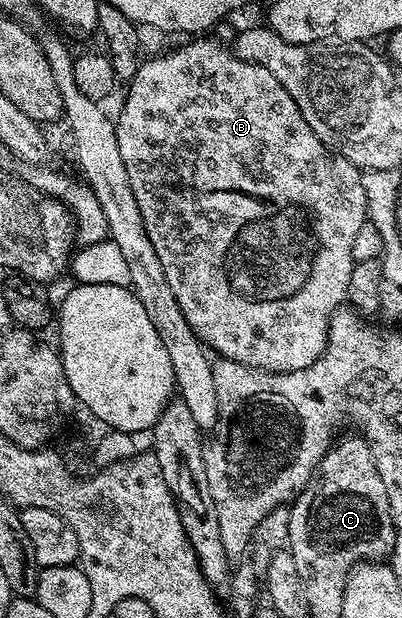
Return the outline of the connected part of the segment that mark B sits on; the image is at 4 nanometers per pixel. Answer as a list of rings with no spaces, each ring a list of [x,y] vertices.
[[[209,37],[190,38],[193,40],[190,43],[183,44],[178,51],[169,51],[166,55],[157,55],[154,59],[149,60],[145,59],[140,64],[137,72],[134,73],[132,82],[128,84],[129,93],[119,117],[116,116],[115,119],[116,141],[119,145],[119,153],[123,159],[124,168],[127,171],[128,184],[131,185],[131,191],[133,197],[135,197],[143,227],[147,231],[147,237],[149,237],[149,241],[151,241],[151,245],[155,249],[155,255],[159,259],[159,265],[163,268],[163,275],[167,279],[171,293],[175,294],[175,299],[179,303],[179,309],[183,313],[187,325],[191,325],[191,329],[197,334],[197,338],[205,344],[206,348],[213,353],[218,351],[216,354],[222,359],[230,359],[260,371],[298,371],[299,369],[307,369],[307,365],[314,363],[325,352],[325,346],[329,343],[329,324],[332,323],[333,316],[338,314],[340,307],[337,306],[341,302],[344,304],[347,299],[348,283],[351,281],[354,266],[352,245],[355,237],[367,226],[367,197],[364,195],[363,181],[361,180],[363,171],[362,168],[357,167],[351,161],[347,161],[347,157],[334,154],[329,150],[327,144],[319,141],[319,137],[315,137],[311,125],[307,125],[303,113],[299,113],[299,105],[295,105],[295,101],[291,101],[291,93],[287,93],[287,89],[283,89],[283,85],[279,85],[279,81],[275,81],[275,77],[268,69],[263,69],[263,65],[243,61],[239,56],[233,54],[226,44],[224,47],[217,39],[205,38]]]

